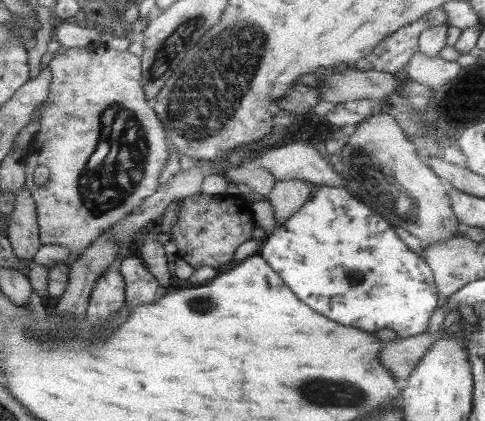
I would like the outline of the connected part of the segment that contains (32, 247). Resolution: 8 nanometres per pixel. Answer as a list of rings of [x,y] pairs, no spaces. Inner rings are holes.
[[[26,188],[19,193],[16,210],[7,224],[7,233],[21,259],[33,260],[45,246],[41,240],[38,203]]]

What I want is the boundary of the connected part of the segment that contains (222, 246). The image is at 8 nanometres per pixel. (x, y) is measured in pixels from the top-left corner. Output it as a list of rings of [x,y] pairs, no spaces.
[[[198,192],[183,199],[180,217],[172,228],[181,258],[194,269],[210,266],[217,270],[231,262],[238,247],[253,238],[256,224],[250,207],[251,203],[244,198],[227,193],[209,195]]]

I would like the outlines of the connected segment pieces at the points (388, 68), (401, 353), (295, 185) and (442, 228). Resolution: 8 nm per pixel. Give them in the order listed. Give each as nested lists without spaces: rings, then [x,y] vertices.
[[[442,7],[435,8],[420,20],[398,28],[394,35],[382,40],[375,50],[366,58],[357,60],[353,67],[361,71],[401,72],[419,50],[422,31],[441,24],[448,26],[446,11]]]
[[[428,333],[396,337],[381,343],[381,363],[396,380],[408,379],[412,370],[424,358],[425,352],[432,348],[437,336]]]
[[[301,178],[275,181],[274,188],[266,196],[274,207],[275,226],[283,225],[298,212],[312,197],[316,188],[314,184]]]
[[[380,112],[363,120],[350,135],[350,141],[343,145],[340,155],[343,164],[340,173],[347,180],[346,190],[355,197],[358,196],[358,200],[374,208],[374,212],[382,214],[386,220],[392,220],[394,224],[406,228],[410,235],[427,244],[440,243],[446,241],[446,238],[458,235],[463,229],[455,217],[447,188],[442,184],[441,178],[429,166],[422,163],[414,144],[404,135],[404,131],[392,115]]]

